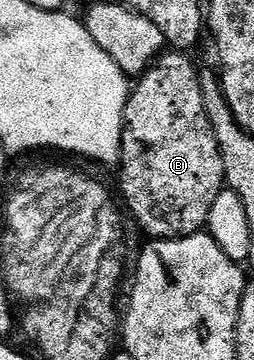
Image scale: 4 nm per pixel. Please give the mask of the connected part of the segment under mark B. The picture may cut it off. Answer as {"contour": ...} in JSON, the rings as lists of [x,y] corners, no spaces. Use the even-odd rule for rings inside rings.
{"contour":[[[164,52],[155,59],[155,62],[144,74],[134,83],[130,91],[127,107],[123,113],[123,152],[121,155],[121,165],[119,170],[119,186],[123,189],[123,198],[127,201],[127,206],[131,209],[131,214],[135,217],[135,222],[144,230],[151,234],[152,239],[162,240],[164,238],[187,238],[190,234],[198,234],[204,229],[209,220],[209,212],[213,212],[213,203],[217,196],[225,189],[227,181],[227,169],[221,160],[221,152],[217,148],[217,136],[213,136],[213,128],[209,124],[209,116],[205,116],[205,100],[201,92],[199,83],[200,71],[195,70],[195,66],[190,62],[188,55],[183,52]]]}

